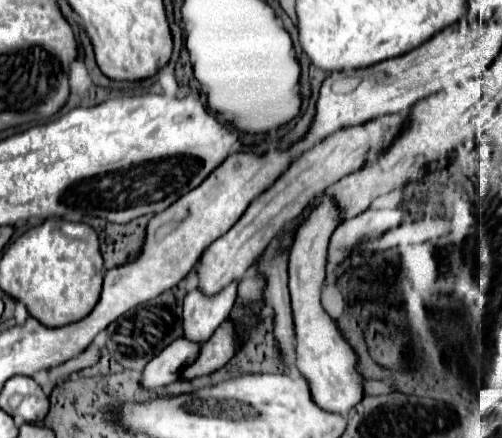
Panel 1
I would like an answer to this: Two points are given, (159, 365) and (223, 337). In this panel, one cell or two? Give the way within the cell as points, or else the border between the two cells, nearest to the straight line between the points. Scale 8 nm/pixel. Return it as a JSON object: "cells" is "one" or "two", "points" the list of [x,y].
{"cells":"two","points":[[180,379],[182,372],[185,371],[187,367],[190,367],[190,364],[193,364],[197,360],[198,352],[200,351],[201,345]]}

